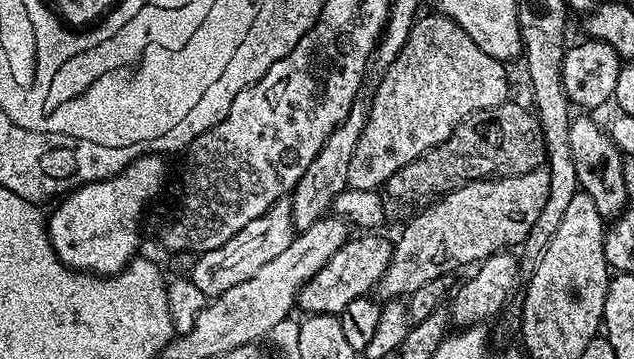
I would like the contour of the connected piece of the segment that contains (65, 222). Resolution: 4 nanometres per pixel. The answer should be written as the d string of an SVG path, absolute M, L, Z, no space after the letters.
M159 154L141 156L107 180L71 189L54 205L56 208L46 217L47 232L62 264L100 278L117 276L127 267L140 251L139 219L143 207L163 184L163 160Z

